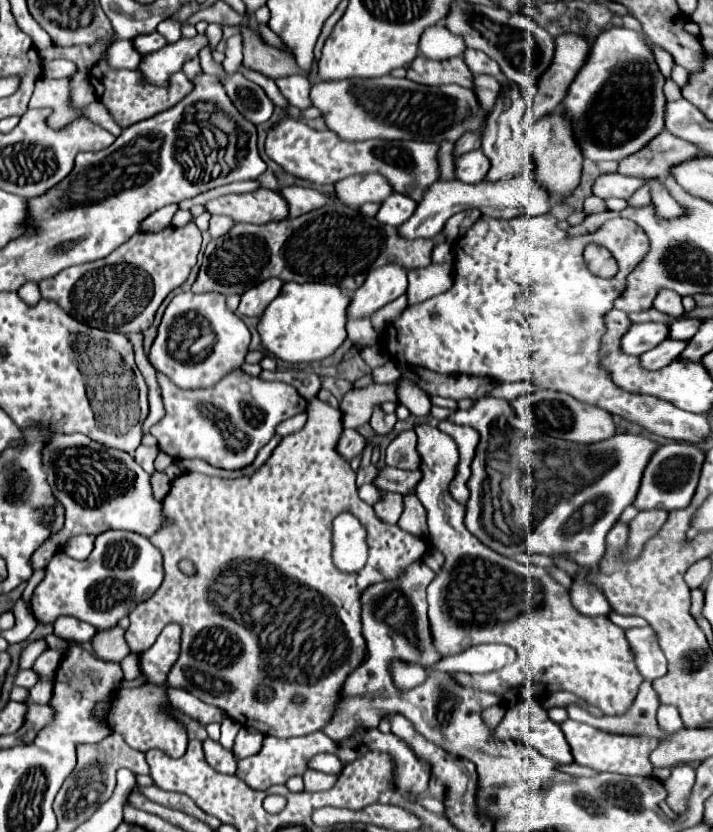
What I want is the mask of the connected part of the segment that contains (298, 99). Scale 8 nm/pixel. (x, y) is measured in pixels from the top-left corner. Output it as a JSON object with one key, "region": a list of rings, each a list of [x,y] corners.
{"region":[[[295,75],[295,77],[285,77],[285,79],[277,79],[275,81],[277,87],[281,89],[281,93],[289,99],[289,103],[297,109],[309,109],[313,107],[311,105],[311,99],[309,99],[309,81]]]}

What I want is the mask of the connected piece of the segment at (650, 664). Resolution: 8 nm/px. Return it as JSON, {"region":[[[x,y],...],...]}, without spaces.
{"region":[[[641,627],[641,629],[627,629],[625,631],[627,641],[633,645],[635,651],[635,661],[637,661],[637,669],[646,681],[653,681],[666,674],[667,660],[657,645],[655,639],[655,631],[651,631],[651,627]]]}

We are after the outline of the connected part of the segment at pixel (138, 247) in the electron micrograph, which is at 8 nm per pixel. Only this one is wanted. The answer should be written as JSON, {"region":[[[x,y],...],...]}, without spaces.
{"region":[[[189,223],[187,227],[167,227],[161,233],[137,233],[131,237],[127,243],[117,247],[109,257],[93,261],[93,263],[83,263],[75,265],[69,269],[63,269],[55,277],[47,277],[39,281],[41,297],[57,301],[71,317],[81,321],[87,327],[97,327],[97,329],[107,329],[115,333],[143,333],[151,323],[153,317],[163,303],[163,299],[177,289],[179,285],[185,283],[189,277],[197,253],[201,247],[201,231],[197,229],[195,223]]]}

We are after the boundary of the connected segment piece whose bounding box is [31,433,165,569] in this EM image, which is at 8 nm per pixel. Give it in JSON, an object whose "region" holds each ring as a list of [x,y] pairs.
{"region":[[[51,435],[43,449],[43,469],[53,495],[65,507],[65,527],[47,539],[31,557],[33,569],[45,567],[55,551],[63,549],[67,539],[79,533],[99,535],[109,529],[135,531],[145,537],[155,535],[165,525],[163,503],[155,501],[149,475],[141,465],[123,451],[105,449],[101,443],[81,435]]]}

